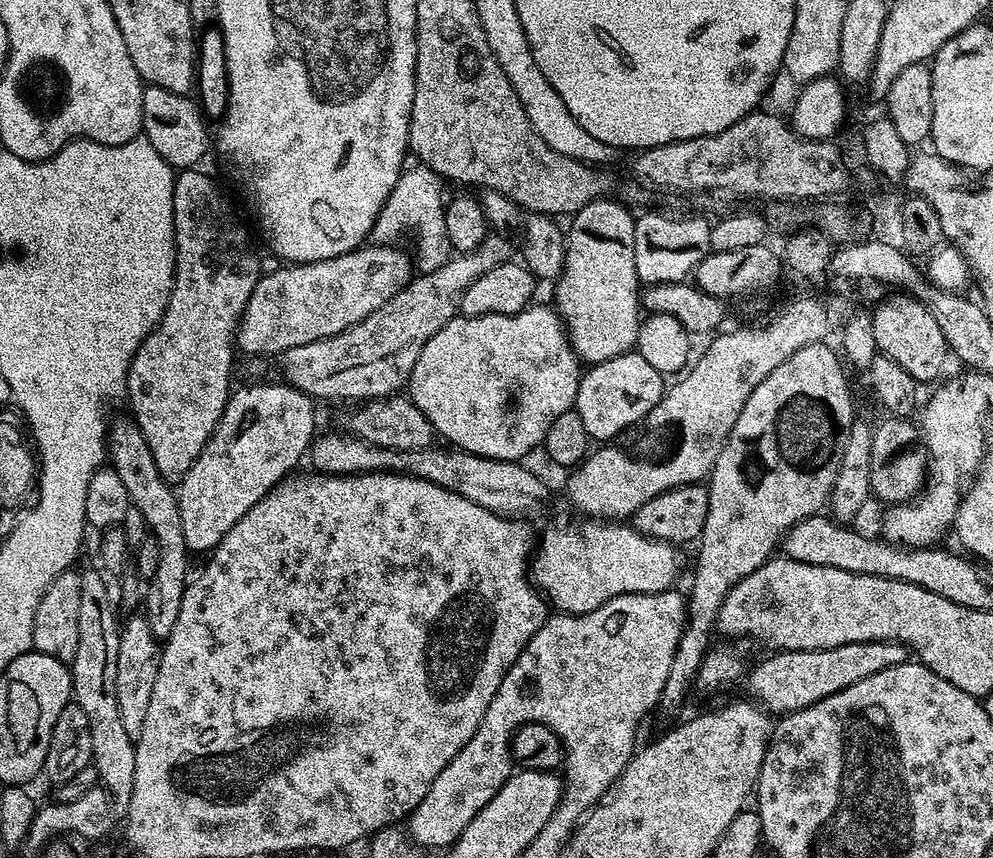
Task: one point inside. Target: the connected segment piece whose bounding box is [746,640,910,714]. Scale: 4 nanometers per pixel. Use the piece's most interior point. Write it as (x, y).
(784, 682)

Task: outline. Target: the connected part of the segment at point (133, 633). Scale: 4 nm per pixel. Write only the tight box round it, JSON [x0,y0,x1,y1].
[114,614,162,740]

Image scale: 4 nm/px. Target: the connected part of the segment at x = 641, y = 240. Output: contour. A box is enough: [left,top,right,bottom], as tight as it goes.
[634,212,712,286]

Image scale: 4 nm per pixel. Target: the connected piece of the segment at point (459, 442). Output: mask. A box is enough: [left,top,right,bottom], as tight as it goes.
[406,302,582,462]

